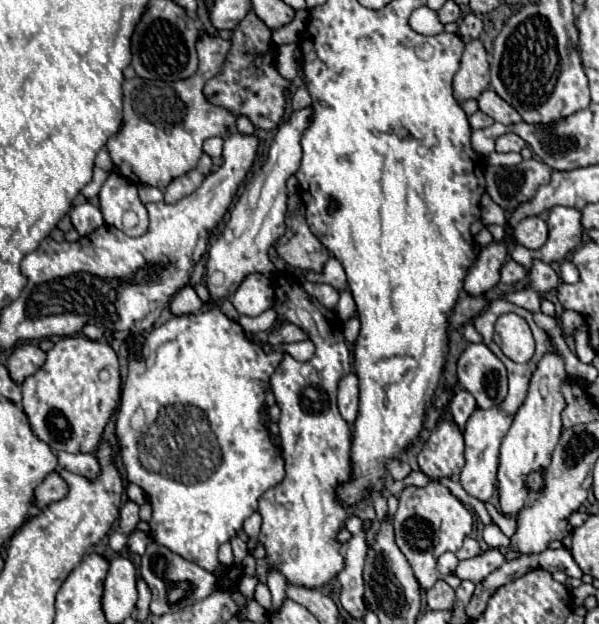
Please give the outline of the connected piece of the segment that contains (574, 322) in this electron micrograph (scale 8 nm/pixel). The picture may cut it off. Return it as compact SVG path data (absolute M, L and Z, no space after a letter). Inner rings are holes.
M566 310L566 312L562 314L560 322L562 322L564 334L574 334L574 332L580 328L580 324L582 324L582 316L580 316L578 312L574 312L574 310Z

